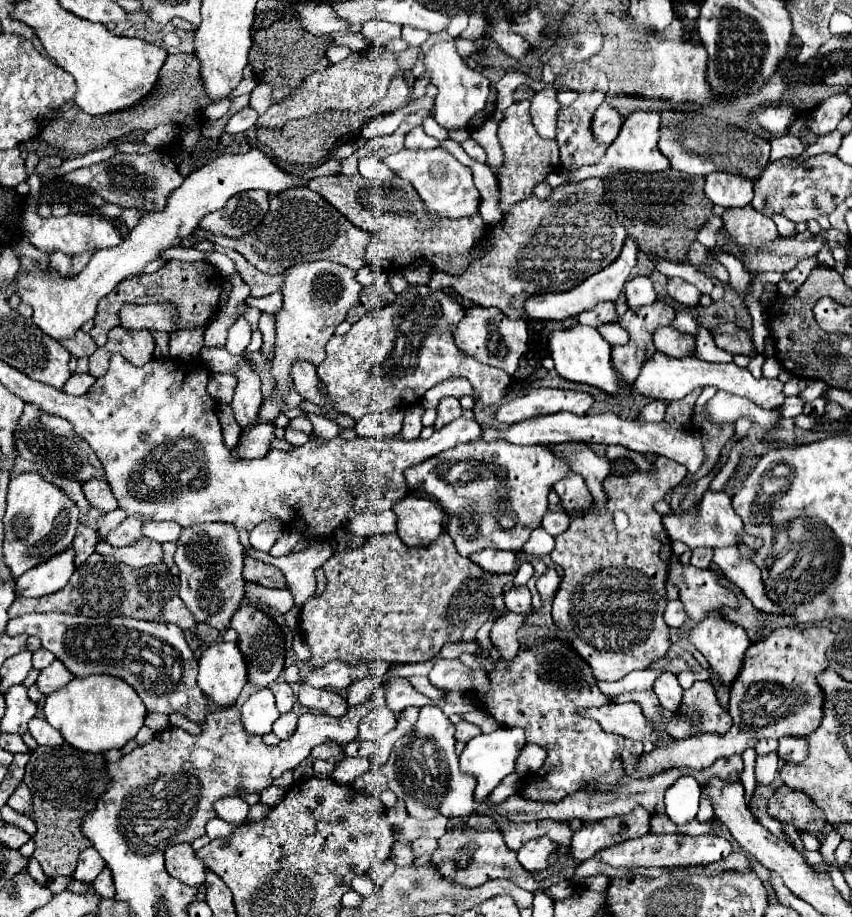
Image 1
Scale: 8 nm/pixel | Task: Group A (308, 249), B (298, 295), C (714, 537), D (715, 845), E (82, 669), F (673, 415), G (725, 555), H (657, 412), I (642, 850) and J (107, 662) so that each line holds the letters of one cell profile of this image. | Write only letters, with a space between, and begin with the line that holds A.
A
B
C
D I
E J
F
G
H

